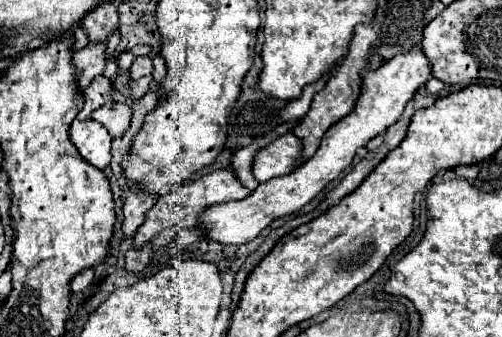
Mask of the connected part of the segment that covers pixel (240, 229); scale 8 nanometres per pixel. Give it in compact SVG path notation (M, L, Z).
M413 47L407 53L395 55L375 71L365 71L361 75L363 91L355 103L355 111L351 111L347 119L335 123L335 127L327 129L327 135L321 139L319 151L293 173L261 183L247 199L219 203L203 211L205 215L199 217L199 227L205 231L205 237L223 245L243 245L253 241L273 219L299 211L305 203L319 195L327 187L327 183L331 183L351 165L359 147L367 145L367 141L371 141L375 135L385 133L387 127L391 127L401 117L405 105L413 99L413 95L425 85L425 79L429 77L431 61L425 57L421 47Z

